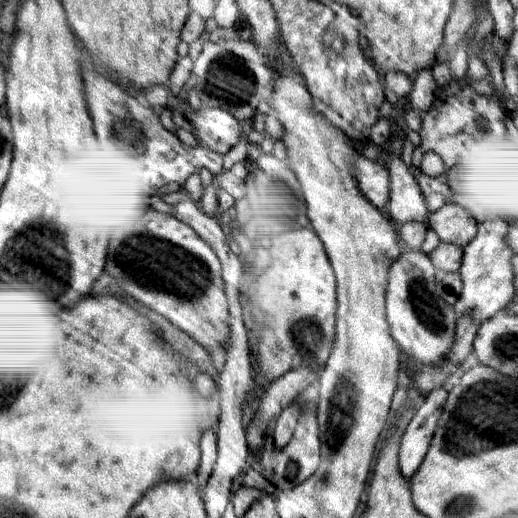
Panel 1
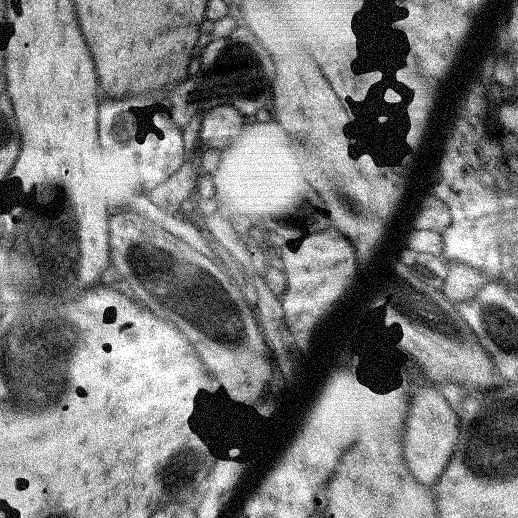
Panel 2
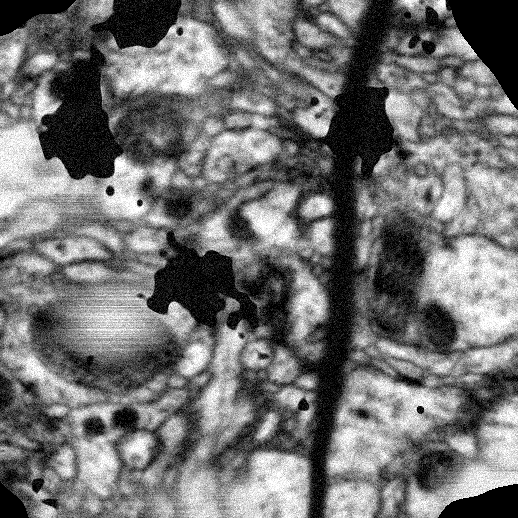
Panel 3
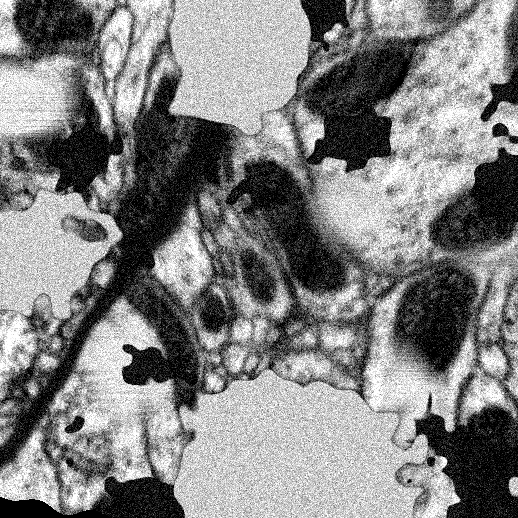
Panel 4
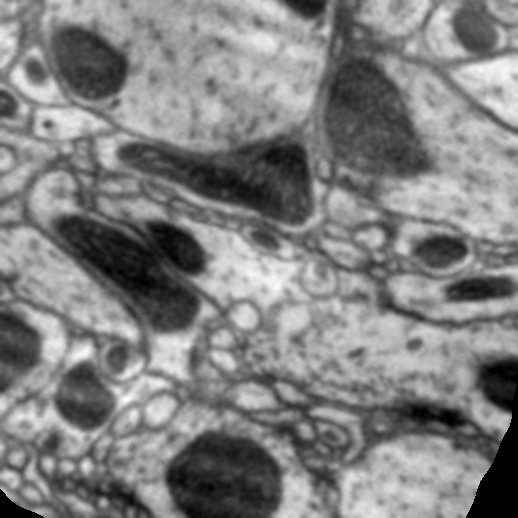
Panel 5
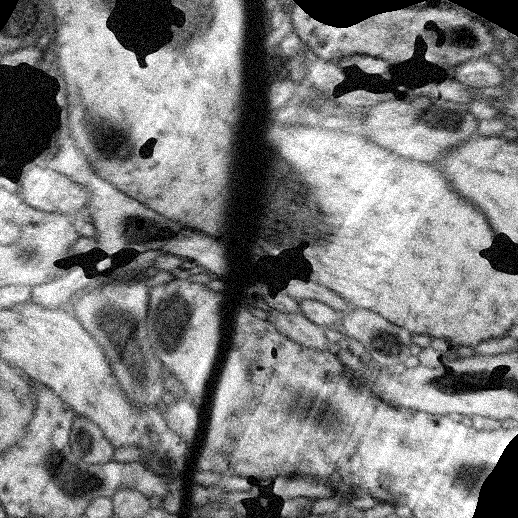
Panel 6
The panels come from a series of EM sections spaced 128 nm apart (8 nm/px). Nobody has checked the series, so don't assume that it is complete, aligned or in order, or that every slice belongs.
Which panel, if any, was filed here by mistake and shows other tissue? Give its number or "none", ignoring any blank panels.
3

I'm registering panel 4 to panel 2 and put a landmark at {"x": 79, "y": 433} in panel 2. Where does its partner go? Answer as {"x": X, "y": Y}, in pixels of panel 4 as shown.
{"x": 478, "y": 151}

